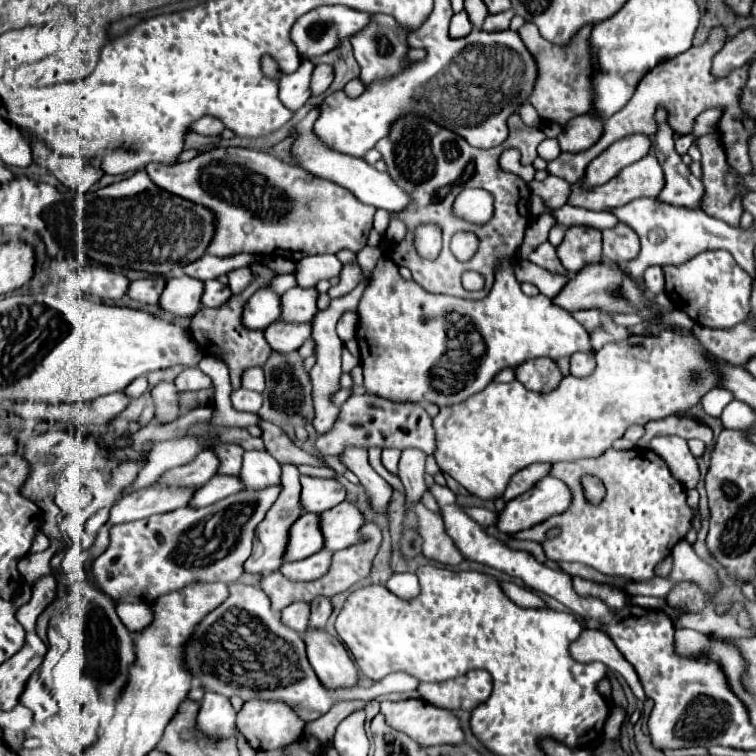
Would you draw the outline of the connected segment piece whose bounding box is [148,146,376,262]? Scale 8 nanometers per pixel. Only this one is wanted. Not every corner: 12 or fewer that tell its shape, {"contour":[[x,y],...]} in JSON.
{"contour":[[270,152],[150,164],[212,256],[358,252],[374,206]]}

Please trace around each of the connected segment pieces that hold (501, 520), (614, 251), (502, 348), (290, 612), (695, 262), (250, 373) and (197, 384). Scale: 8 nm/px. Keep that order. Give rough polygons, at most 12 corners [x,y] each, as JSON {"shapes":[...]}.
{"shapes":[[[546,476],[496,512],[506,534],[526,530],[570,506],[562,480]],[[624,222],[602,230],[604,258],[636,258],[638,234]],[[402,280],[358,302],[366,394],[450,406],[526,358],[592,352],[572,314]],[[294,602],[280,612],[282,624],[304,632],[310,604]],[[726,250],[664,266],[666,294],[708,328],[748,318],[752,278]],[[250,368],[244,374],[244,388],[264,392],[264,370]],[[198,366],[184,368],[176,376],[176,388],[202,390],[212,380]]]}

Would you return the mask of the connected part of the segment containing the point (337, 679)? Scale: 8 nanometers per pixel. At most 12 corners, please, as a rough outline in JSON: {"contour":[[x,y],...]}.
{"contour":[[308,628],[308,660],[324,686],[356,684],[358,670],[338,638]]}

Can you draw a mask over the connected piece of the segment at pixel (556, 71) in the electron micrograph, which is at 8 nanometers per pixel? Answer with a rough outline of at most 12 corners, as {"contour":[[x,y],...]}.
{"contour":[[534,22],[518,30],[538,58],[530,104],[542,120],[592,110],[592,26],[566,46]]}

